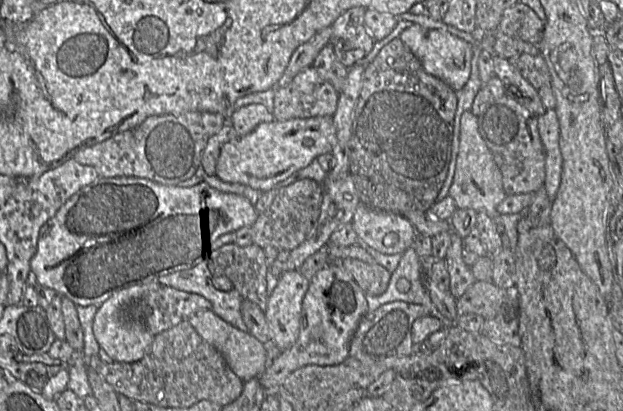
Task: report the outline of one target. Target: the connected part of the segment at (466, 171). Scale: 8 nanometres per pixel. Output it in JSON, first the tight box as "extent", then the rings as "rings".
{"extent":[448,111,507,227],"rings":[[[465,111],[461,116],[456,170],[448,195],[454,199],[457,208],[485,211],[499,227],[500,213],[497,206],[507,196],[503,189],[502,173],[479,132],[477,115],[471,111]]]}

